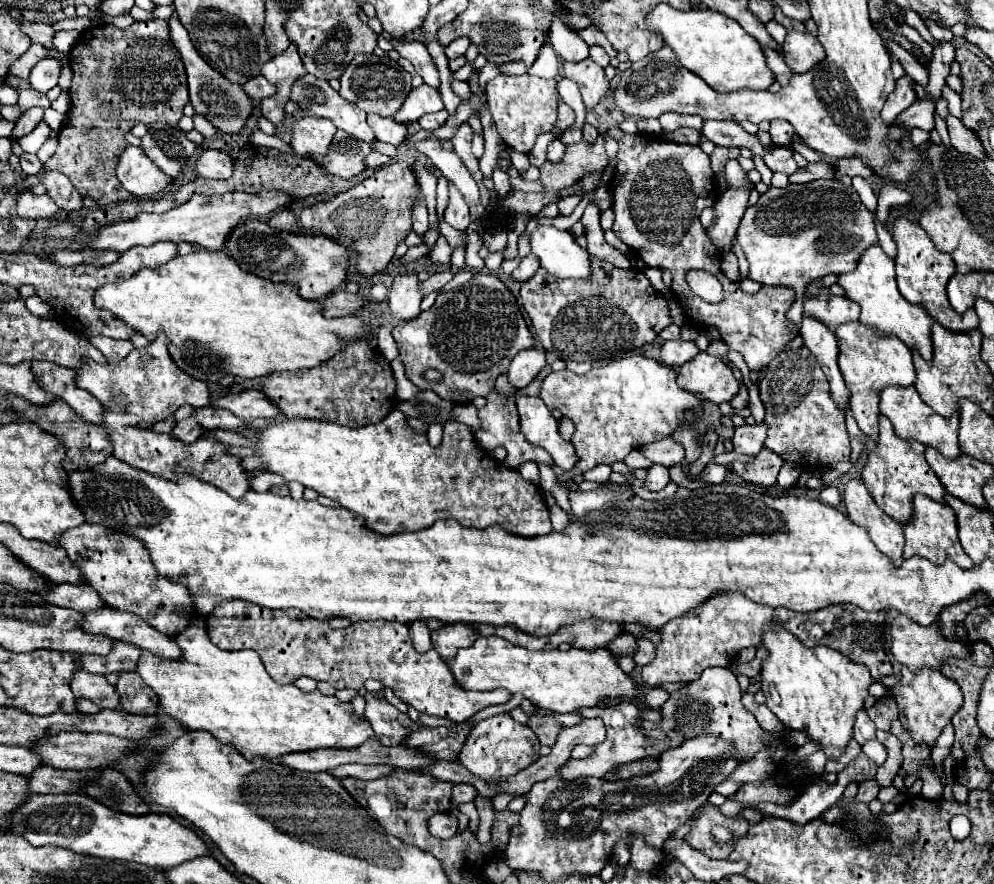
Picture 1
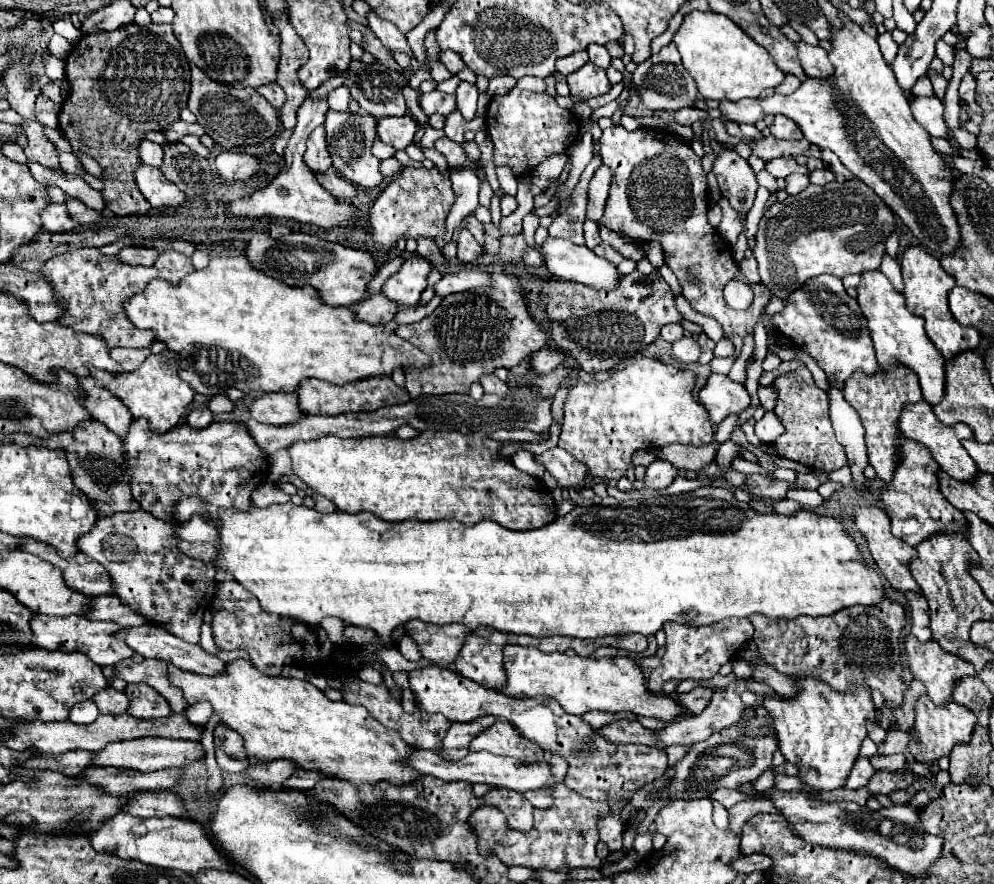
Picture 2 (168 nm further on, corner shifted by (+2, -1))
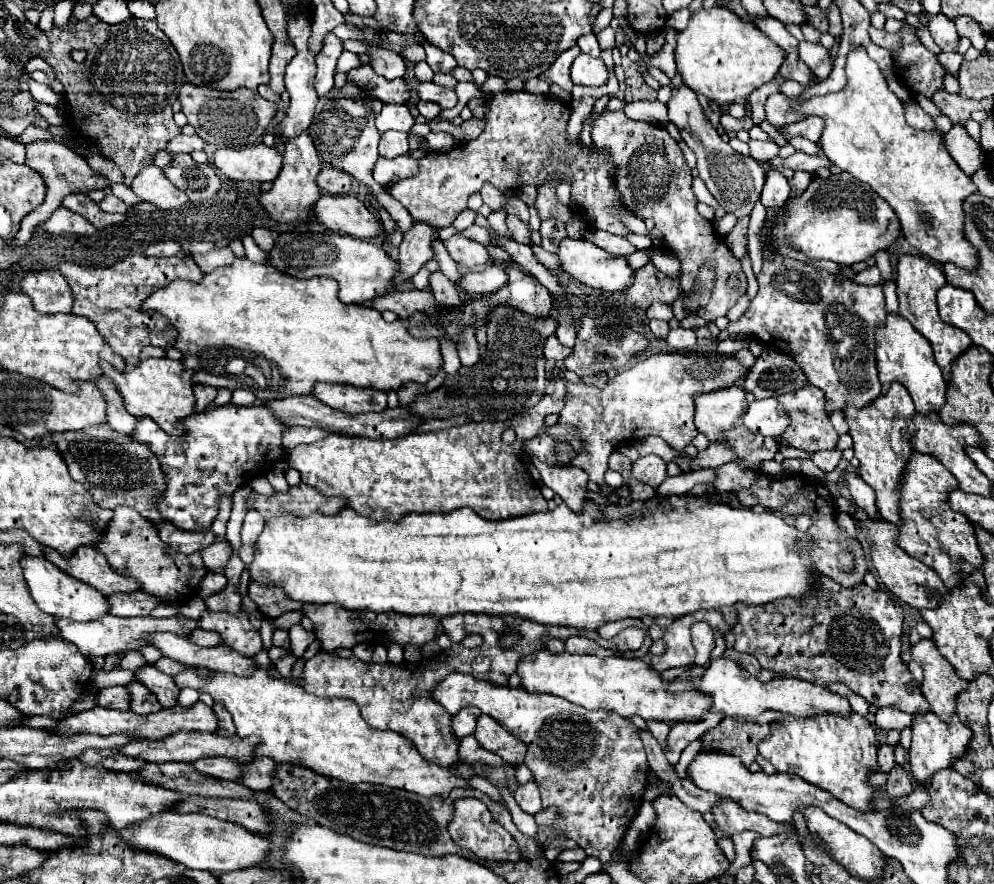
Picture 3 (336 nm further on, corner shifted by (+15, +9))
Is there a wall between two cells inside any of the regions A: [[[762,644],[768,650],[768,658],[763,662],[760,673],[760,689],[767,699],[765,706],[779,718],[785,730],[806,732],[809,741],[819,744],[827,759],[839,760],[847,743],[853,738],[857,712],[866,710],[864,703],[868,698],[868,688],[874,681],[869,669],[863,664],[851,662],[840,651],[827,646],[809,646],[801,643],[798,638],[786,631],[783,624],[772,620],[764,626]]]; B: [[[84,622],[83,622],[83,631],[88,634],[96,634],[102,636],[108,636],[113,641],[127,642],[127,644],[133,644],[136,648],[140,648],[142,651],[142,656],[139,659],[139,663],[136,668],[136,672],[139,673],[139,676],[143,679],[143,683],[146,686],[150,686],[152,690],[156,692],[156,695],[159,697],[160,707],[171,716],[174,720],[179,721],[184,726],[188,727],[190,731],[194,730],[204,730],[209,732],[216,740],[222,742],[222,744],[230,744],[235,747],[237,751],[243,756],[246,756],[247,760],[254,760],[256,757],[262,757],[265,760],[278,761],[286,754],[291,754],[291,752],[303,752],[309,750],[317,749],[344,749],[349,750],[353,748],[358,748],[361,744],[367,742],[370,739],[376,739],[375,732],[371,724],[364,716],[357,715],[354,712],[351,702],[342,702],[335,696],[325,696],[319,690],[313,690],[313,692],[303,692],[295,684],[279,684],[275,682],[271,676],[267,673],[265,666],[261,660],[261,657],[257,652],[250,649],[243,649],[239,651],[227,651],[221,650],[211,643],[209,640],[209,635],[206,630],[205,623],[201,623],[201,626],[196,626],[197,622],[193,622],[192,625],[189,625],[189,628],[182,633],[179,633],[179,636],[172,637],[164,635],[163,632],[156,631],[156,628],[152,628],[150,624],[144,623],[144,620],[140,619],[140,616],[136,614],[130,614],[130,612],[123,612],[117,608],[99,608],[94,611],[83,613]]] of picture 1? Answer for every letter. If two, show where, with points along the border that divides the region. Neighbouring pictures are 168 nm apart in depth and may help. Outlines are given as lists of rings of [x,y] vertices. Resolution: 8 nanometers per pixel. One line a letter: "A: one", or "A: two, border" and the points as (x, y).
A: one
B: two, border (176, 637), (175, 642), (182, 652), (178, 659), (167, 659), (147, 649), (142, 651)

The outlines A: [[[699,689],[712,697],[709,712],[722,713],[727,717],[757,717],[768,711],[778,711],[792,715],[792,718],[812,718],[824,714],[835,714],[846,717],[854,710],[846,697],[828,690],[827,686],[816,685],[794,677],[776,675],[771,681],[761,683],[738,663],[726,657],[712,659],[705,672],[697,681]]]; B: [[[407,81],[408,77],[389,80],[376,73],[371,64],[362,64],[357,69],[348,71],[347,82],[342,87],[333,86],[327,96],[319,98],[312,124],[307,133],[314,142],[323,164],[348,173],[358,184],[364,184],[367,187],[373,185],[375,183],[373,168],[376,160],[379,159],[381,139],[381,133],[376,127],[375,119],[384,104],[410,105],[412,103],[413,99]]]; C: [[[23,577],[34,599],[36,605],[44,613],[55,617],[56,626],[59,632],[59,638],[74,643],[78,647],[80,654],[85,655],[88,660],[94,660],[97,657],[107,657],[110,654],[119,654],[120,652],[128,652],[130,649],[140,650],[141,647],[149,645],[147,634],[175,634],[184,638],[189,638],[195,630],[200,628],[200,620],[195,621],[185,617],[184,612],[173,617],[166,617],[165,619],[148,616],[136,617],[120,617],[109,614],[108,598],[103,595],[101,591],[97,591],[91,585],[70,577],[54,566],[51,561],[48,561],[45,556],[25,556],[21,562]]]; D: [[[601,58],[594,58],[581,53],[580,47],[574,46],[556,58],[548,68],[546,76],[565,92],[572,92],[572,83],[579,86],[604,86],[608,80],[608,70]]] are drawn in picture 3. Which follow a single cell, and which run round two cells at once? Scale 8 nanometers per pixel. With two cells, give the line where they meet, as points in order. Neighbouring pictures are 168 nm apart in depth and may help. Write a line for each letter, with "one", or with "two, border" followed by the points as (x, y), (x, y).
A: one
B: two, border (347, 82), (355, 82), (366, 93), (379, 98), (385, 103)
C: two, border (108, 614), (106, 613), (94, 620), (87, 621), (72, 620), (64, 617), (55, 618)
D: two, border (580, 51), (570, 68), (572, 82)

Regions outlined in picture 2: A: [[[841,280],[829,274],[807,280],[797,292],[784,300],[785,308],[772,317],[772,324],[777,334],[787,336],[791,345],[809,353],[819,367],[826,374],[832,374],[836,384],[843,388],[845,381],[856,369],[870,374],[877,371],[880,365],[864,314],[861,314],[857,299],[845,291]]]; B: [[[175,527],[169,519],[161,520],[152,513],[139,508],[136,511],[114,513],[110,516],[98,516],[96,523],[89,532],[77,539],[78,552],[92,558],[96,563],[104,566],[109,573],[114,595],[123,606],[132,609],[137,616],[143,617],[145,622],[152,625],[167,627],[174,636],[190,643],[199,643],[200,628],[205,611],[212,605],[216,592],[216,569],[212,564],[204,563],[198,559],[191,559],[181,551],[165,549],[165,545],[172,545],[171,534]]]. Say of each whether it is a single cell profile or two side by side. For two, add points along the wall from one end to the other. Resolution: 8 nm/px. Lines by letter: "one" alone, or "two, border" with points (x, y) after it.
A: one
B: one

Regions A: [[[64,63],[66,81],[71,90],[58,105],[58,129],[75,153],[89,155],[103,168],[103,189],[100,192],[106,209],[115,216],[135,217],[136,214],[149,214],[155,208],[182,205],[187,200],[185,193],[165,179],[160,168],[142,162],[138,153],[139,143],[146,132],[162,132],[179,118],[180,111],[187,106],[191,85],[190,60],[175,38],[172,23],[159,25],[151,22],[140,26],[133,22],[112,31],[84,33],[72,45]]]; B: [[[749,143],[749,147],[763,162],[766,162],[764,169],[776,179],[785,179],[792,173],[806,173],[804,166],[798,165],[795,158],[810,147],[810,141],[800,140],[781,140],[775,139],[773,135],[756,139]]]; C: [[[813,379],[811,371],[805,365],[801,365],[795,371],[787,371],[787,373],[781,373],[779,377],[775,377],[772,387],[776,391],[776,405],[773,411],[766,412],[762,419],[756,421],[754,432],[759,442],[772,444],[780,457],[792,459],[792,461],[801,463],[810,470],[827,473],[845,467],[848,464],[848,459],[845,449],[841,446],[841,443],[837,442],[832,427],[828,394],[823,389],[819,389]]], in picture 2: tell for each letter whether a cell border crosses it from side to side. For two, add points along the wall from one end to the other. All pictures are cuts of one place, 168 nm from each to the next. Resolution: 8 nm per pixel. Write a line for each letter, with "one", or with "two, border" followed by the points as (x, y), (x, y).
A: two, border (141, 161), (133, 170), (133, 180), (141, 195), (153, 208)
B: two, border (794, 158), (792, 156), (779, 156), (766, 162)
C: two, border (771, 412), (776, 414), (783, 427), (782, 433), (771, 443)

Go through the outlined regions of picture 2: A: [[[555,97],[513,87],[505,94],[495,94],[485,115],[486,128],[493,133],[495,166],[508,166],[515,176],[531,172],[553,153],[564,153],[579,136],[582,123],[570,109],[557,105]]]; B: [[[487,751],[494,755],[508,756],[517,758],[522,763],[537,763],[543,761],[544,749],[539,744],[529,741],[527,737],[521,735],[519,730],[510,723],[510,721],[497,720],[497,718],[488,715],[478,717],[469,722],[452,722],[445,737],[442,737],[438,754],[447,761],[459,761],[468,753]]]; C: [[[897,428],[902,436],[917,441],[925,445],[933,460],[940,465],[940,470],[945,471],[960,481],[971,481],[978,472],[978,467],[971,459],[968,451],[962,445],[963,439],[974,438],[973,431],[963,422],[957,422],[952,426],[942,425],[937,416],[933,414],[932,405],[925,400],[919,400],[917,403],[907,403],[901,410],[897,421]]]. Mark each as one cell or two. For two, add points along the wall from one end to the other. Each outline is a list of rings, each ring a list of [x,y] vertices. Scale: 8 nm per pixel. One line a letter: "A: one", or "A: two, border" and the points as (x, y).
A: one
B: two, border (498, 720), (495, 720), (470, 741), (468, 745), (470, 752)
C: one

